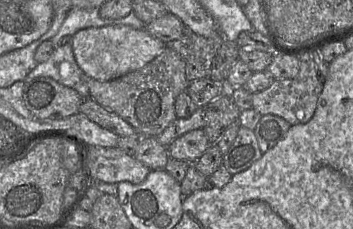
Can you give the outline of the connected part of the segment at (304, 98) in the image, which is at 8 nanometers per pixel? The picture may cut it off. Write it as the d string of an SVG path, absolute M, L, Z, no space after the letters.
M306 53L298 58L299 73L295 78L275 79L268 88L253 94L253 109L260 115L276 115L286 120L290 125L306 123L313 117L324 80L318 74L313 53Z

